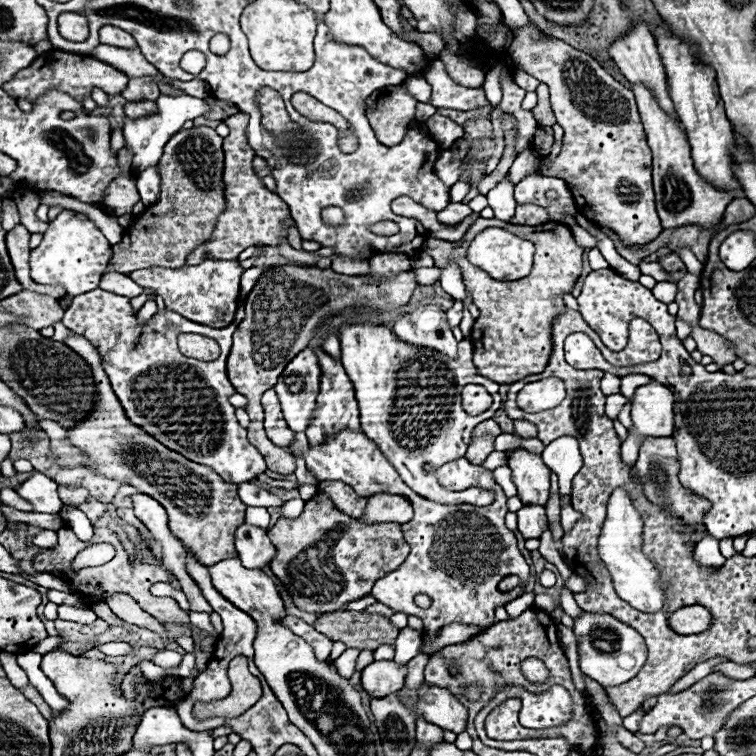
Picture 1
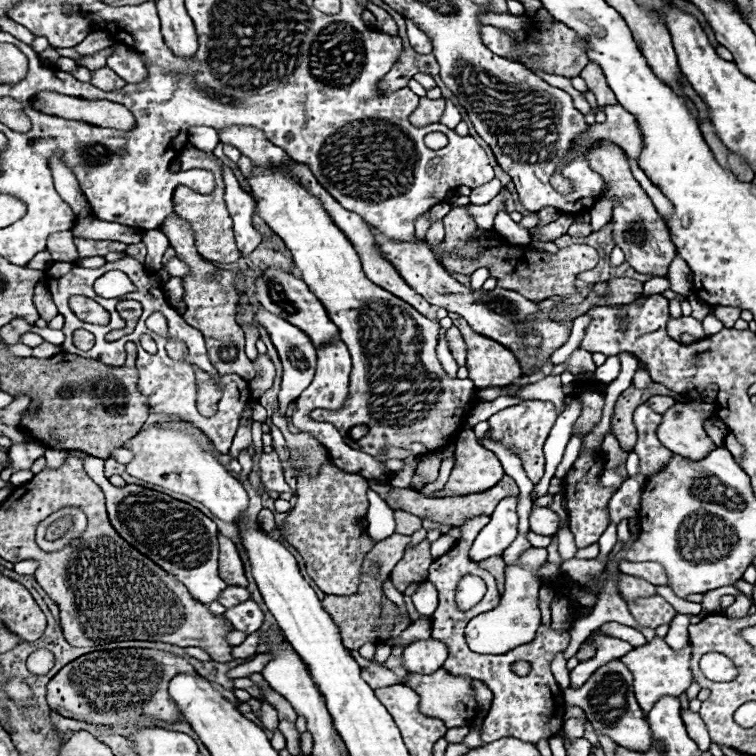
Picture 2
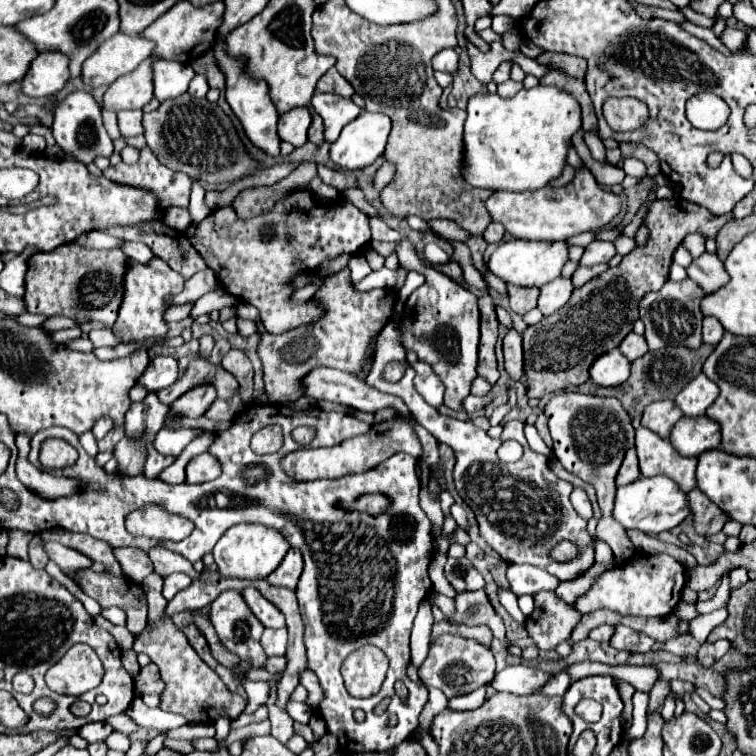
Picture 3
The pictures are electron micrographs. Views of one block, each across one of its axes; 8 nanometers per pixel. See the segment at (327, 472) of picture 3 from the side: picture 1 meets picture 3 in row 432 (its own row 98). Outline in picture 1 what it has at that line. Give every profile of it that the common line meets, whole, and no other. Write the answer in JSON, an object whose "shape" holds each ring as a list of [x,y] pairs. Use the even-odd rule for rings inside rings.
{"shape":[[[384,86],[364,100],[364,112],[378,140],[392,146],[404,138],[408,124],[414,120],[416,104],[418,100],[408,94],[406,86]]]}

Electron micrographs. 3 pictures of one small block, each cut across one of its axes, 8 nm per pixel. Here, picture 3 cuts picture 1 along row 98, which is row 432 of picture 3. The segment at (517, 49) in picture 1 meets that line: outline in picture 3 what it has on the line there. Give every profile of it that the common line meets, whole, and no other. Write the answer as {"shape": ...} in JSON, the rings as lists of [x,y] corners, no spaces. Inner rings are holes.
{"shape":[[[566,392],[556,394],[544,408],[548,416],[548,428],[554,440],[554,456],[562,462],[562,466],[582,478],[584,482],[596,488],[598,504],[602,508],[602,518],[598,522],[598,538],[610,544],[614,558],[618,564],[624,564],[626,558],[634,554],[634,544],[626,536],[624,528],[612,520],[612,508],[616,498],[616,472],[624,460],[628,448],[634,448],[634,426],[632,418],[628,416],[626,408],[622,408],[620,400],[612,396],[592,396],[592,394],[578,394]]]}

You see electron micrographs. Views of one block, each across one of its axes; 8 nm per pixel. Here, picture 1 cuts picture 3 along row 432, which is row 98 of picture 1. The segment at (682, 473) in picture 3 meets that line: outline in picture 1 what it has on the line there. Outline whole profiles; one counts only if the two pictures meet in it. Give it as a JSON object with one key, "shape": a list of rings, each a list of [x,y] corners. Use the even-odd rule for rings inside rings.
{"shape":[[[634,84],[632,92],[636,96],[640,118],[646,130],[648,146],[652,150],[652,176],[654,176],[654,192],[656,192],[656,208],[664,228],[680,228],[682,224],[700,224],[704,228],[712,228],[720,216],[724,214],[726,206],[736,198],[732,190],[720,190],[708,180],[704,180],[690,158],[690,146],[686,140],[684,130],[680,128],[678,120],[664,112],[652,92],[644,84]]]}

